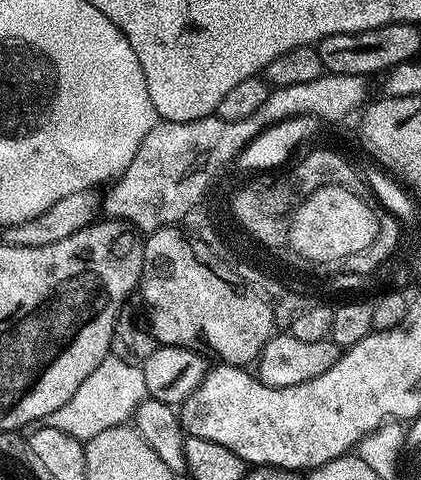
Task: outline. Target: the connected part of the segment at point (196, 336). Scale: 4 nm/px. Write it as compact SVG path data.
M179 226L163 227L151 232L143 240L143 244L144 260L138 291L139 294L144 294L144 303L148 306L147 318L150 320L150 330L157 344L198 351L201 355L211 357L213 360L216 358L216 361L229 367L247 368L255 364L265 345L273 337L268 331L269 307L264 307L264 303L256 303L256 299L245 299L236 288L222 281L222 278L218 277L204 261L198 261L190 240Z

